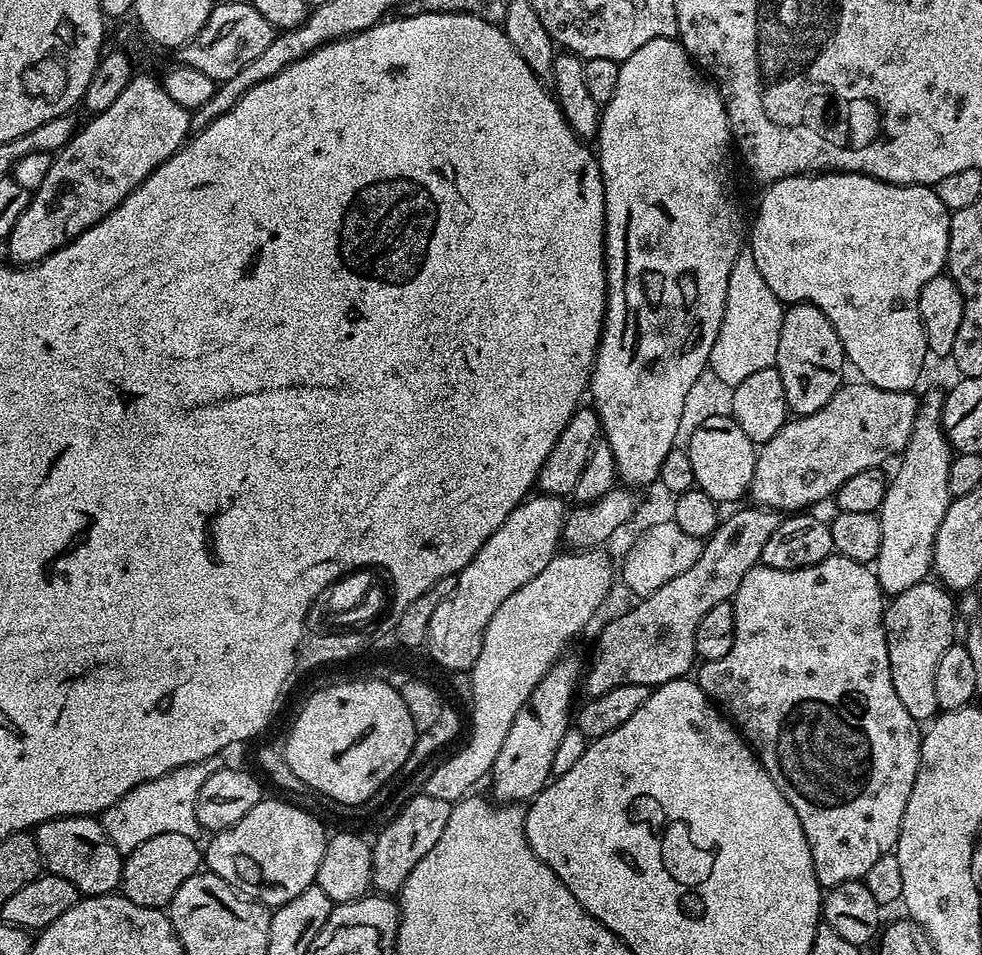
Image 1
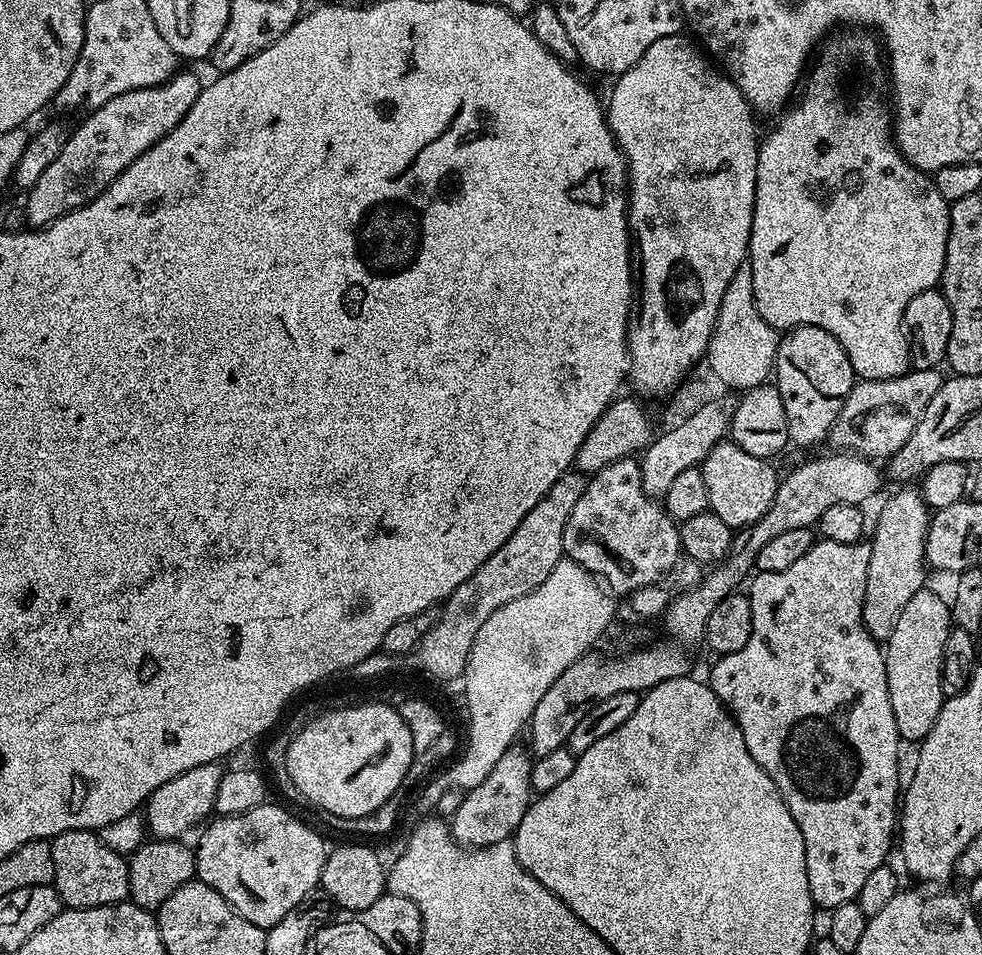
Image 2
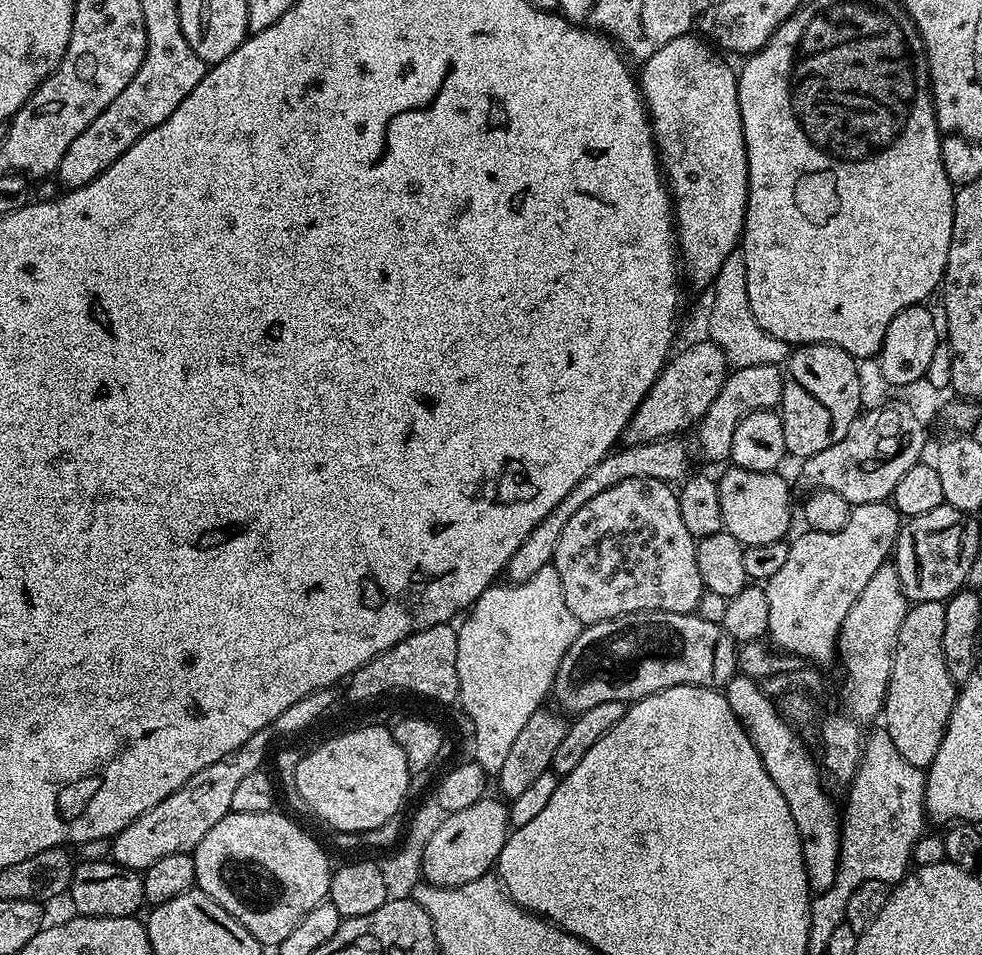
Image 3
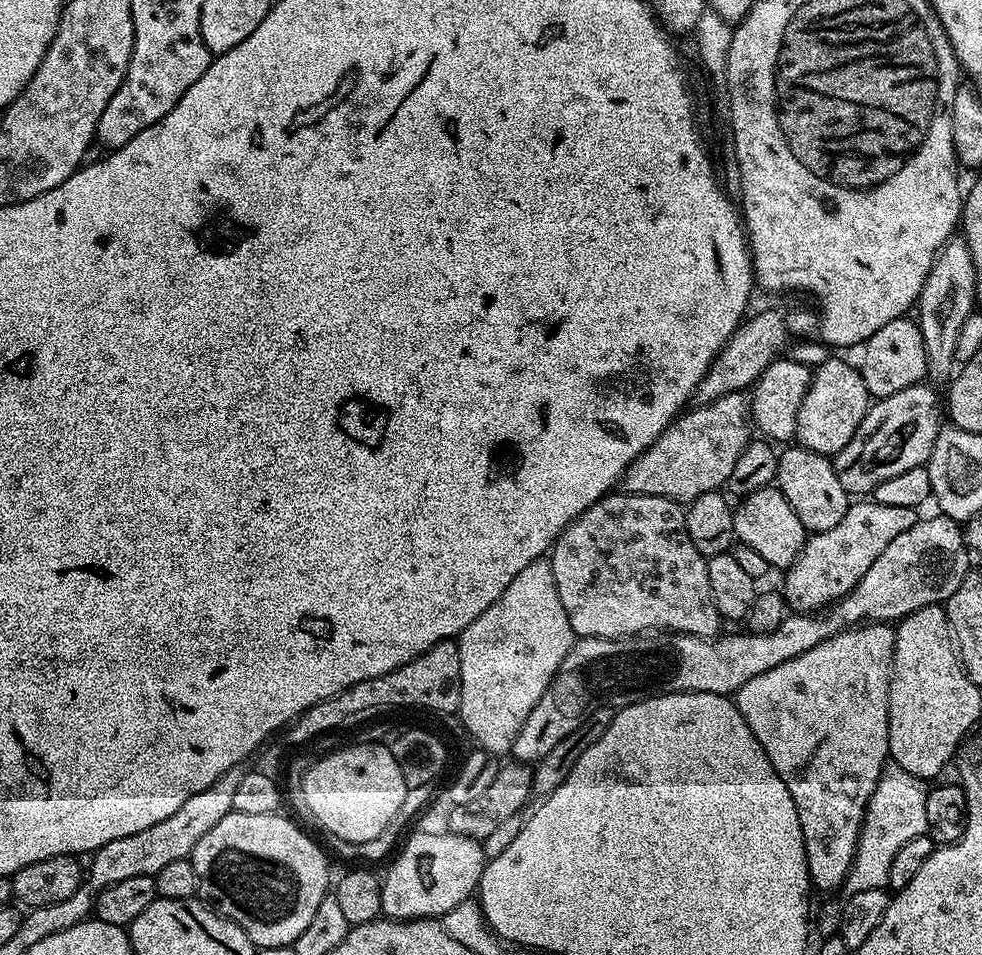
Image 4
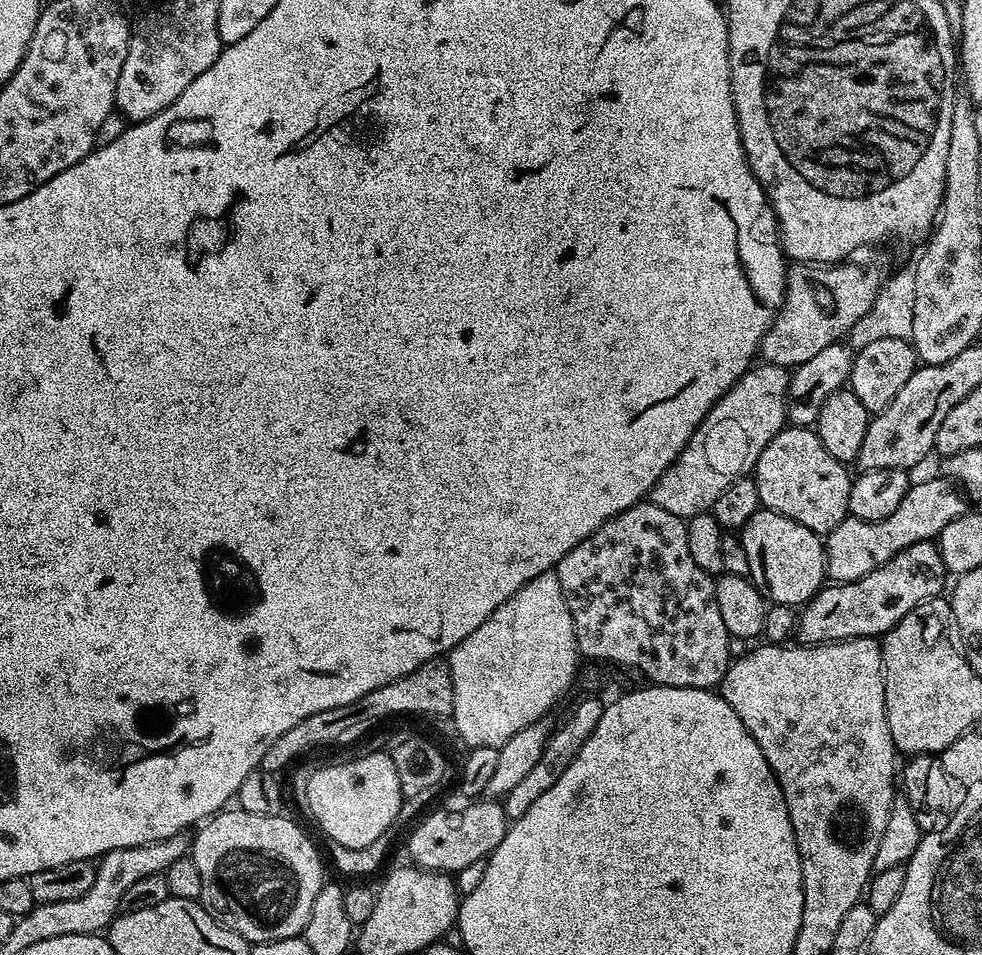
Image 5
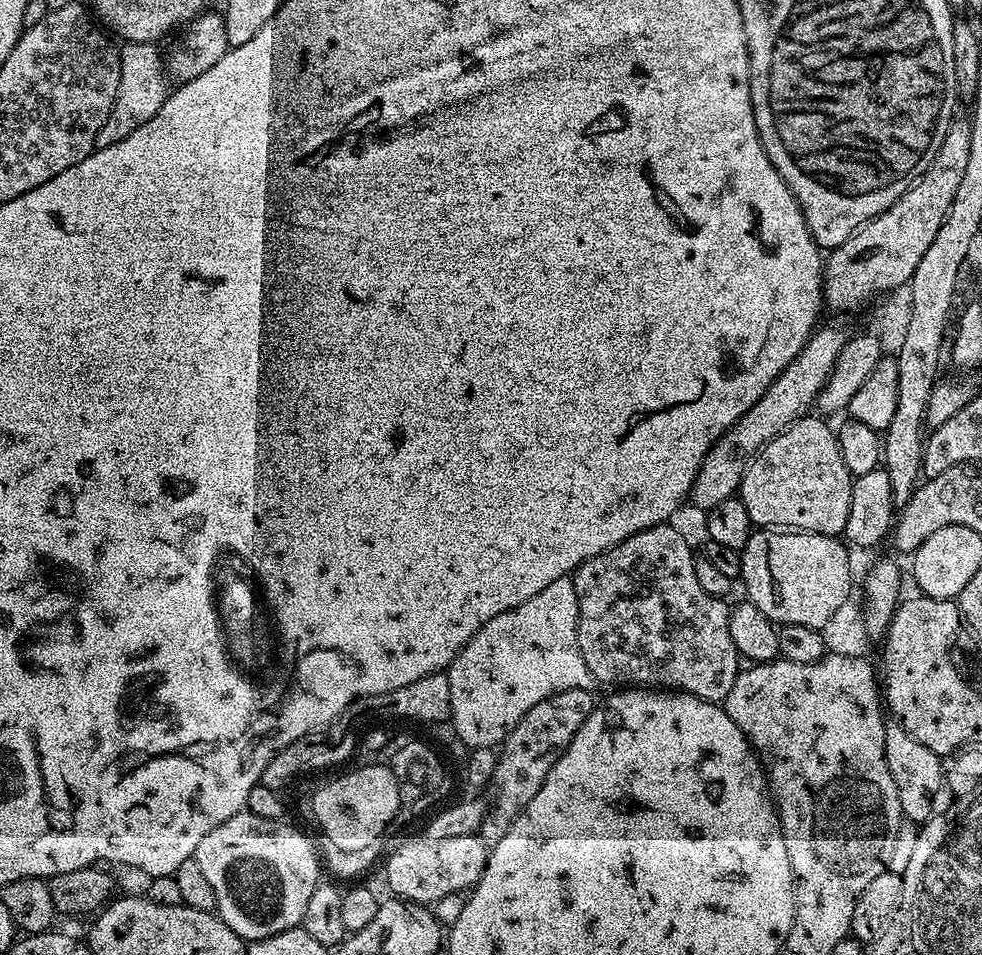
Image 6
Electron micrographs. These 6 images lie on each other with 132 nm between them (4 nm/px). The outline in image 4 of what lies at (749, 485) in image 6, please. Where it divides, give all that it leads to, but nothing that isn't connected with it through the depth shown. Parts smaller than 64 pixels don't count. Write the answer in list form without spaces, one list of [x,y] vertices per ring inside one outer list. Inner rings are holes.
[[[788,446],[779,453],[774,484],[786,502],[790,502],[794,514],[798,514],[798,522],[802,522],[809,533],[831,530],[833,526],[838,526],[850,503],[850,495],[839,481],[833,461],[808,448]]]

